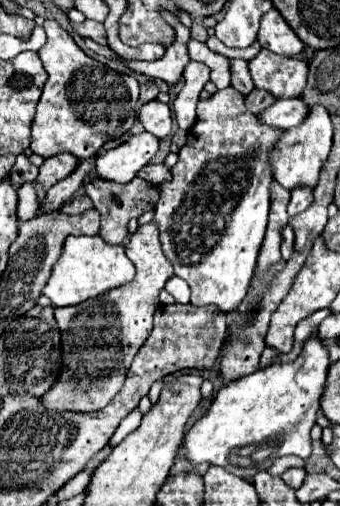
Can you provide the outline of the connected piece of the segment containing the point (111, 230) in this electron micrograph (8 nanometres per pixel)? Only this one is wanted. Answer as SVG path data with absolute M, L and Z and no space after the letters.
M91 178L85 182L85 194L91 198L93 206L99 210L101 214L101 228L99 228L99 236L107 242L107 244L123 244L125 236L127 236L127 224L131 218L139 218L143 212L149 212L155 208L157 200L159 200L159 190L157 186L143 182L143 178L133 178L129 184L117 184L117 182L109 182L109 180L101 180L101 178Z

